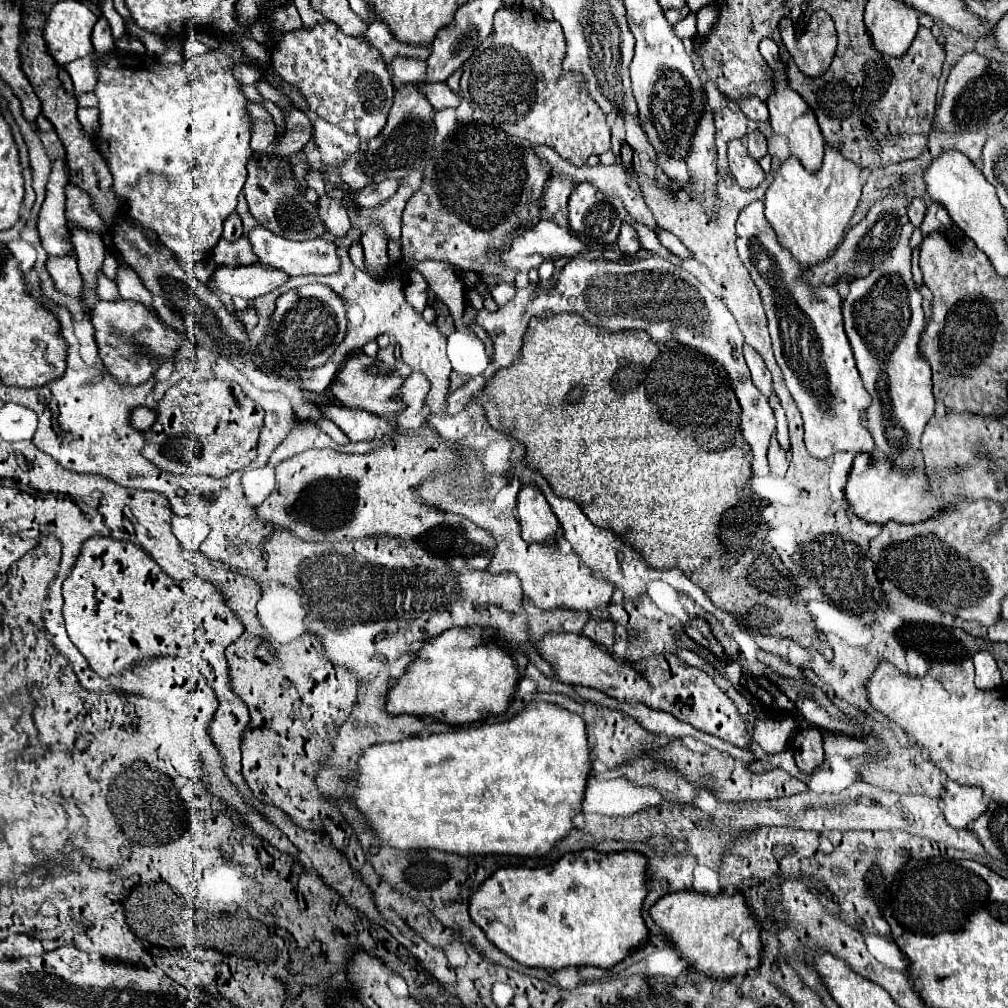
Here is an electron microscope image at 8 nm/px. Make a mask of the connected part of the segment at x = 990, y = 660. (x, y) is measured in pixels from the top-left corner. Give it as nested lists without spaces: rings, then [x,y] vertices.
[[[978,652],[974,654],[974,666],[976,666],[976,686],[982,690],[994,690],[1000,686],[1000,670],[990,652]]]

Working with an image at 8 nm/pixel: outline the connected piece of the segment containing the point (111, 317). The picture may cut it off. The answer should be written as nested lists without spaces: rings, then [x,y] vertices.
[[[98,300],[92,312],[92,324],[100,360],[118,384],[144,384],[166,358],[178,358],[188,342],[188,334],[174,326],[166,326],[150,308],[132,300]]]

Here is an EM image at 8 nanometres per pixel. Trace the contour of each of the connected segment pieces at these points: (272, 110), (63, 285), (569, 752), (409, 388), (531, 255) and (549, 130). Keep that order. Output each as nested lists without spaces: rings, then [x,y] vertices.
[[[264,99],[262,100],[261,104],[271,114],[276,125],[276,137],[280,138],[283,135],[285,127],[284,114],[282,110],[276,104],[269,100]]]
[[[48,258],[48,272],[54,278],[54,284],[60,292],[70,296],[82,296],[84,280],[76,268],[76,260],[72,258]]]
[[[542,700],[530,702],[520,714],[504,722],[480,722],[456,732],[370,746],[362,752],[358,764],[352,798],[384,846],[514,856],[546,856],[556,842],[568,836],[574,828],[572,818],[582,810],[584,788],[592,770],[582,716]]]
[[[412,372],[406,380],[404,380],[404,386],[400,388],[400,398],[408,404],[408,408],[398,414],[396,418],[410,418],[414,414],[418,414],[424,406],[424,400],[426,400],[426,394],[430,390],[430,382],[424,374],[420,372]]]
[[[542,220],[528,228],[522,236],[514,238],[512,248],[500,254],[500,258],[504,264],[528,272],[544,260],[558,260],[562,256],[572,258],[584,252],[588,252],[588,246],[570,228],[562,228],[552,220]]]
[[[522,6],[500,8],[494,14],[494,32],[464,62],[460,88],[462,98],[474,108],[474,120],[492,122],[534,146],[552,146],[562,158],[580,166],[590,154],[610,150],[610,126],[584,88],[582,74],[562,68],[564,56],[566,38],[556,20],[544,20],[538,12]]]

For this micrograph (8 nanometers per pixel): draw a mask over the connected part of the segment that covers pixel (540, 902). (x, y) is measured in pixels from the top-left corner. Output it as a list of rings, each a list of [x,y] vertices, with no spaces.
[[[594,850],[564,854],[556,864],[544,868],[502,868],[470,898],[470,916],[486,932],[490,942],[524,966],[554,970],[566,966],[610,968],[648,940],[650,932],[642,920],[642,902],[648,894],[646,868],[648,860],[640,852],[602,854]]]

